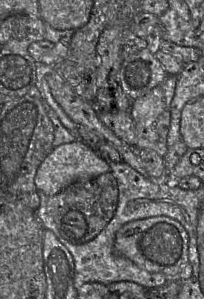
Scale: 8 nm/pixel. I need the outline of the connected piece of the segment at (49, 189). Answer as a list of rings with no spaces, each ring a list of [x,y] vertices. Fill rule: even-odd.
[[[75,140],[56,147],[46,156],[36,171],[34,184],[36,191],[52,197],[71,184],[96,178],[109,171],[109,164],[98,152],[88,148],[81,140]]]

